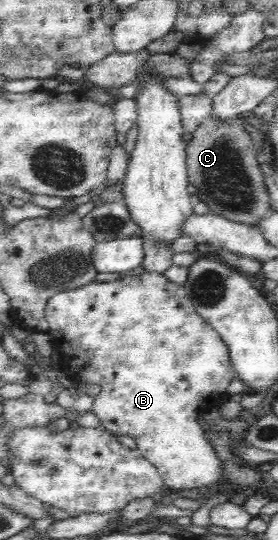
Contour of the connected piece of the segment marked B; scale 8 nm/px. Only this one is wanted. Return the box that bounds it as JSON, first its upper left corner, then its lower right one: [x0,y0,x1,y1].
[45,270,234,492]

